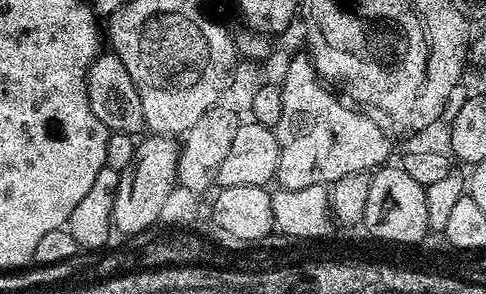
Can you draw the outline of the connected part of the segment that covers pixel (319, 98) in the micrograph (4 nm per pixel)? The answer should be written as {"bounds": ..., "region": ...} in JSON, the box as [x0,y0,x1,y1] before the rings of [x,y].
{"bounds":[275,55,389,190],"region":[[[308,55],[295,57],[286,66],[285,77],[280,77],[279,83],[283,94],[283,115],[279,117],[275,129],[279,142],[279,166],[275,180],[280,187],[303,190],[303,186],[328,186],[343,178],[343,174],[368,173],[388,161],[385,159],[389,156],[389,140],[385,137],[384,130],[371,117],[356,112],[361,110],[350,106],[340,95],[337,97],[332,87],[322,83]]]}

